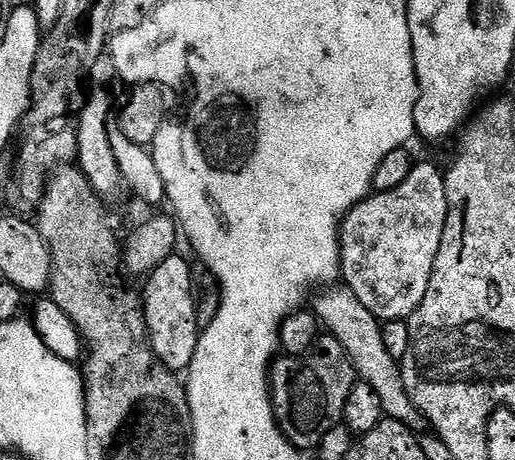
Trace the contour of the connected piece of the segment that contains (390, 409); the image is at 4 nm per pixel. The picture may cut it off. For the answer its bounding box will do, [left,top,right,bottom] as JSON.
[311,286,427,430]

